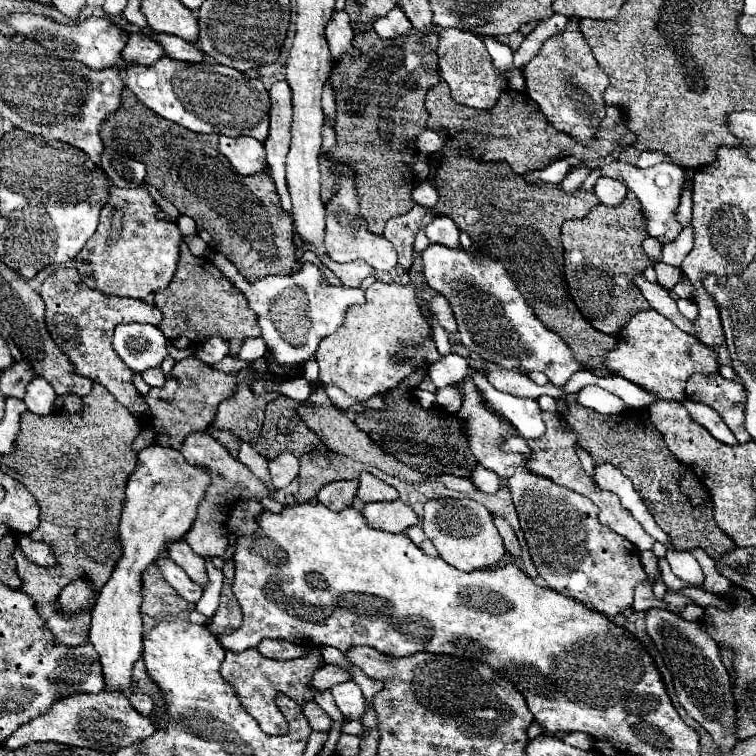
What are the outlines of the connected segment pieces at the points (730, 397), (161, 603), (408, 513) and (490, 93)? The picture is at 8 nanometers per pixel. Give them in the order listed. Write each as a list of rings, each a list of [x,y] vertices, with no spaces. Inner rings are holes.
[[[693,373],[687,381],[685,393],[687,399],[713,407],[723,417],[739,443],[751,441],[751,435],[745,431],[743,425],[745,387],[739,381],[729,381],[719,373],[711,373],[711,377],[703,373]]]
[[[149,565],[143,573],[143,605],[141,611],[155,619],[177,617],[179,613],[189,609],[189,603],[175,593],[171,585],[167,585],[155,565]]]
[[[387,501],[387,503],[365,503],[361,509],[367,525],[373,529],[403,533],[407,527],[417,523],[417,515],[403,501]]]
[[[441,29],[439,31],[439,47],[437,47],[437,57],[439,57],[439,75],[443,81],[447,81],[451,89],[451,97],[467,107],[475,109],[489,109],[495,105],[497,97],[507,89],[507,81],[497,73],[493,67],[493,61],[485,49],[485,43],[481,37],[461,31],[461,29]]]

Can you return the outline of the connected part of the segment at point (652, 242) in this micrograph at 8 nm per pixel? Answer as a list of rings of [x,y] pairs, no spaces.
[[[649,237],[647,241],[643,242],[642,245],[647,256],[655,263],[661,261],[661,243],[659,243],[656,239]]]

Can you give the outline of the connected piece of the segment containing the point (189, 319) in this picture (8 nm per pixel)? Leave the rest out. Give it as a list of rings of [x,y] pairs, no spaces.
[[[181,243],[179,265],[171,285],[155,293],[155,307],[163,313],[163,319],[157,325],[163,335],[171,341],[175,341],[177,337],[187,337],[191,339],[191,347],[195,349],[213,335],[219,335],[229,343],[229,355],[237,357],[243,339],[261,335],[255,311],[251,311],[243,293],[227,283],[227,279],[207,257],[195,257],[185,243]]]

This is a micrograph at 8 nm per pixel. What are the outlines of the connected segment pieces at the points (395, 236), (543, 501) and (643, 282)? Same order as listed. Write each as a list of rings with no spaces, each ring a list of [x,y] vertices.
[[[415,205],[411,211],[387,221],[387,225],[385,225],[383,237],[387,237],[395,245],[395,249],[399,253],[399,265],[403,269],[409,269],[413,263],[413,241],[415,241],[415,235],[419,233],[419,229],[423,227],[421,221],[425,215],[427,215],[427,211],[421,205]]]
[[[505,437],[499,449],[503,449],[503,453],[519,453],[525,457],[525,463],[519,465],[517,473],[509,479],[509,489],[525,531],[529,553],[541,579],[551,589],[581,601],[599,613],[613,617],[629,609],[633,605],[635,587],[647,581],[647,573],[639,561],[639,549],[619,533],[599,523],[599,509],[593,501],[553,483],[547,477],[531,473],[527,469],[527,461],[533,451],[525,437]]]
[[[635,277],[635,285],[641,289],[641,293],[643,293],[643,297],[651,303],[651,307],[657,311],[657,313],[661,313],[661,315],[665,315],[667,319],[671,319],[681,331],[685,331],[685,333],[691,333],[693,337],[697,337],[697,333],[695,333],[695,323],[691,323],[689,319],[685,319],[681,313],[679,313],[679,309],[677,309],[677,303],[675,303],[675,299],[671,297],[671,293],[669,291],[665,291],[661,285],[657,285],[657,283],[649,283],[645,277]]]

